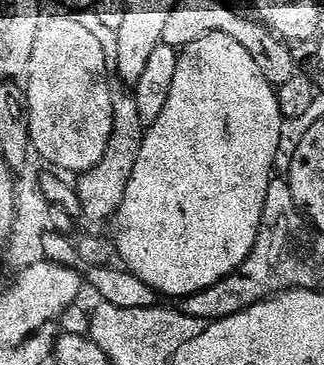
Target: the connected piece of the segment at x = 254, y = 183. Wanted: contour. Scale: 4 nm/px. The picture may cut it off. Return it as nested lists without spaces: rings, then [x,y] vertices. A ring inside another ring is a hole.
[[[203,33],[199,39],[195,39],[180,50],[175,67],[175,83],[171,83],[171,91],[167,95],[167,103],[159,119],[155,119],[155,123],[144,130],[144,137],[141,140],[140,149],[136,151],[125,194],[115,214],[115,222],[117,221],[116,256],[118,258],[121,256],[125,260],[124,268],[128,272],[143,279],[143,283],[151,286],[158,295],[165,296],[166,293],[169,297],[184,299],[190,297],[192,293],[203,291],[222,281],[227,274],[236,273],[237,268],[245,262],[247,255],[252,251],[257,233],[261,229],[261,216],[267,187],[275,173],[273,161],[276,158],[283,120],[277,102],[277,92],[274,86],[267,83],[267,79],[263,79],[263,75],[255,67],[255,59],[251,59],[251,54],[240,43],[235,43],[231,35]]]

